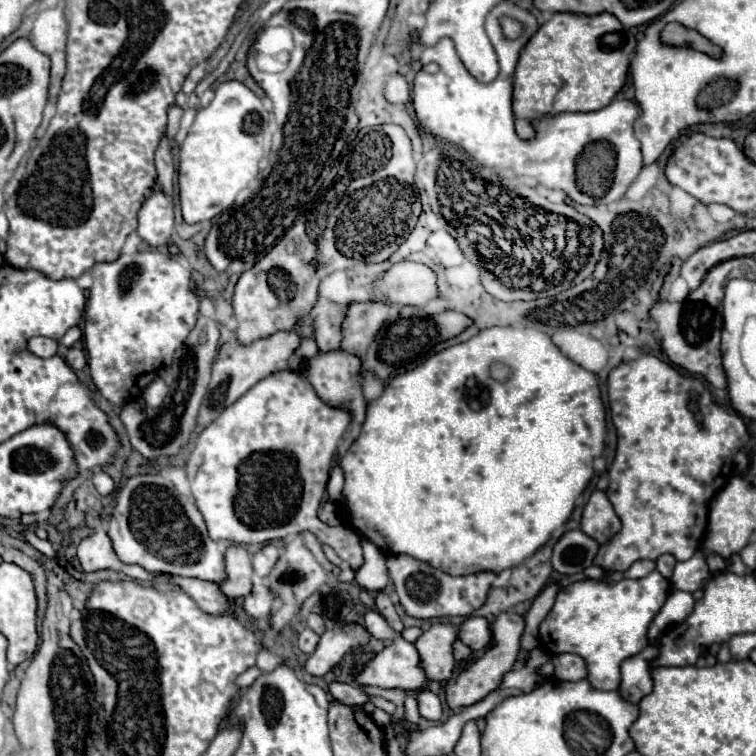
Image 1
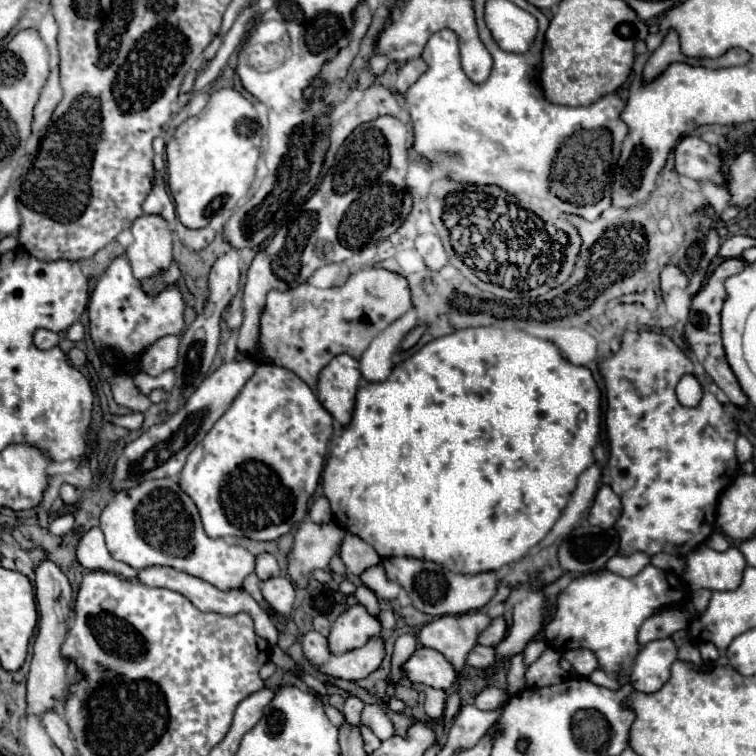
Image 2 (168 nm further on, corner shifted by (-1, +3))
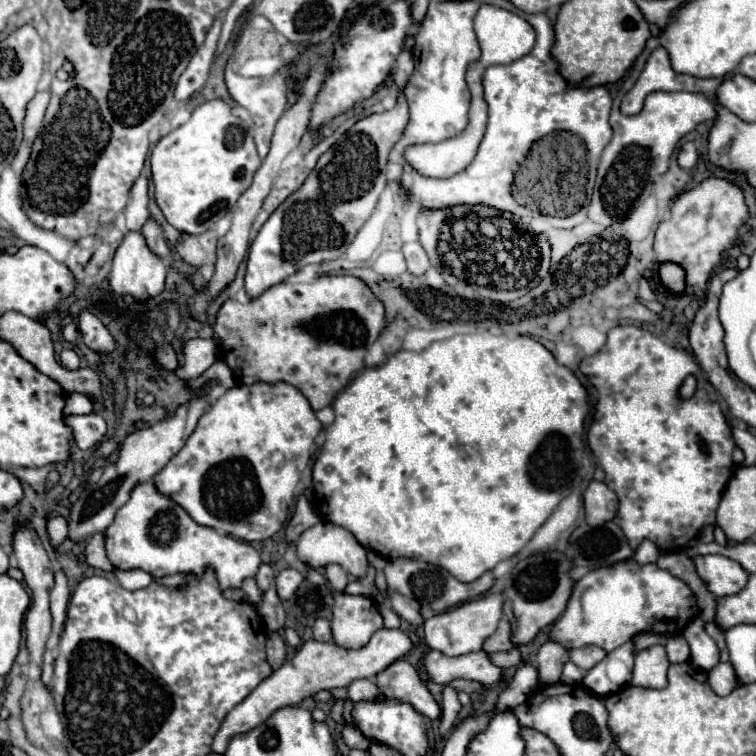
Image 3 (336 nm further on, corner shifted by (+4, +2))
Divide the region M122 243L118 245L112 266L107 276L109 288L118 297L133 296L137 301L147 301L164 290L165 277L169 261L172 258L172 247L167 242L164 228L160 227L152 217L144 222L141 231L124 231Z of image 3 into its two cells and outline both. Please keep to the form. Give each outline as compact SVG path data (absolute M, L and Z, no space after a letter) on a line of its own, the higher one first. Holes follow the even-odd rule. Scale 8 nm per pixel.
M148 217L144 222L141 232L144 237L146 237L148 247L150 247L156 255L160 255L160 257L163 257L167 261L171 260L172 247L169 242L167 242L164 228L160 227L152 217Z
M126 230L123 237L122 243L116 249L116 254L107 276L109 288L120 298L127 294L133 296L137 301L147 301L149 298L154 298L164 290L169 261L160 257L160 255L156 255L148 247L146 237L141 231Z

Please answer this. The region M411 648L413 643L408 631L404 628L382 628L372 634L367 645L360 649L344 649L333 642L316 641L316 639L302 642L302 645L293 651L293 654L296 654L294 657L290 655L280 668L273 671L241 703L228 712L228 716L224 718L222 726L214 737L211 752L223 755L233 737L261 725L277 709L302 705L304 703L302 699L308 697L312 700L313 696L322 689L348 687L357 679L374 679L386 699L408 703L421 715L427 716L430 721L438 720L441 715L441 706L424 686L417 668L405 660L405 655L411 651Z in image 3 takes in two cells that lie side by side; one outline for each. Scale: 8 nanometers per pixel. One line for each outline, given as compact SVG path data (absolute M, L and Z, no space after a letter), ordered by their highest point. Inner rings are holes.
M382 628L372 634L367 645L360 649L344 649L333 642L316 641L316 639L302 642L302 645L293 651L293 654L296 654L294 657L290 655L280 668L273 671L241 703L228 712L228 716L224 718L222 726L214 737L211 752L223 755L233 737L261 725L281 707L302 705L304 703L302 699L308 697L309 700L312 700L313 696L316 696L316 693L322 689L348 687L357 679L374 679L375 675L384 671L394 661L405 658L411 648L413 648L413 643L408 631L404 628Z
M405 658L397 659L375 675L374 681L386 699L408 703L430 721L438 720L441 706L426 689L418 672Z

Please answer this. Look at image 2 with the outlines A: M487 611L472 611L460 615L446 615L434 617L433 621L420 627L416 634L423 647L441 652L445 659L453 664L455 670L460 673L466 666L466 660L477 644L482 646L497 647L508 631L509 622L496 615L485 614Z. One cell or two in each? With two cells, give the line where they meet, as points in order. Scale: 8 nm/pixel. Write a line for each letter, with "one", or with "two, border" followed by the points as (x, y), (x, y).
A: two, border (493, 615), (491, 621), (477, 636), (478, 643)

